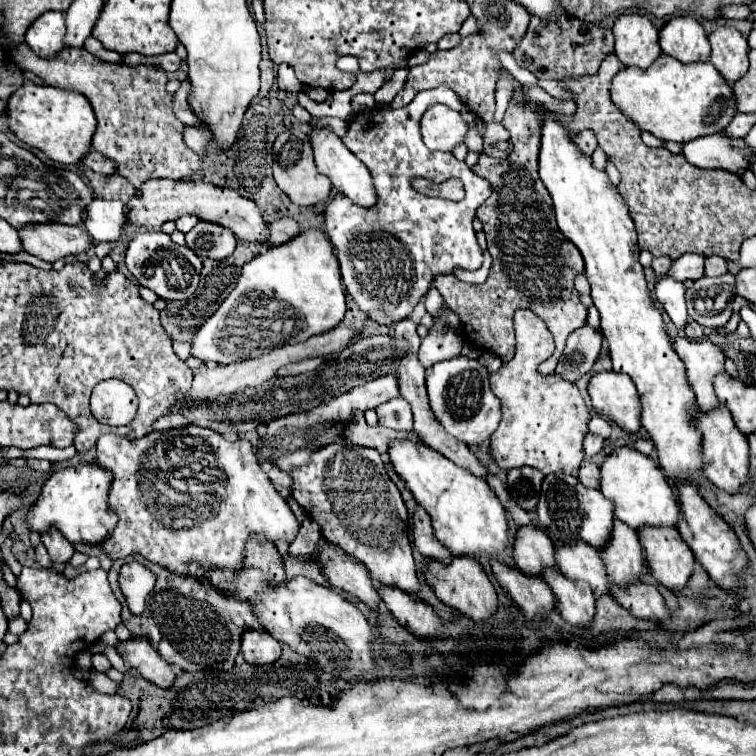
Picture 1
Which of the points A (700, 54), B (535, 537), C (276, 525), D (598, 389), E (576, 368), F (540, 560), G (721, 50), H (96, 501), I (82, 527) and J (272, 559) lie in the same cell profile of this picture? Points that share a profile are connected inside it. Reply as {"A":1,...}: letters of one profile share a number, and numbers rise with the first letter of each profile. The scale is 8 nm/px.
{"A":1,"B":2,"C":3,"D":4,"E":5,"F":2,"G":6,"H":7,"I":7,"J":8}

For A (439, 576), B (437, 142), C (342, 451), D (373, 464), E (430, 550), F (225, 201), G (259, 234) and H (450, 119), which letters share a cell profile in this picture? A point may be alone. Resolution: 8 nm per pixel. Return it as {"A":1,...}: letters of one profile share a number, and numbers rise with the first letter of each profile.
{"A":1,"B":2,"C":3,"D":3,"E":4,"F":5,"G":5,"H":2}

